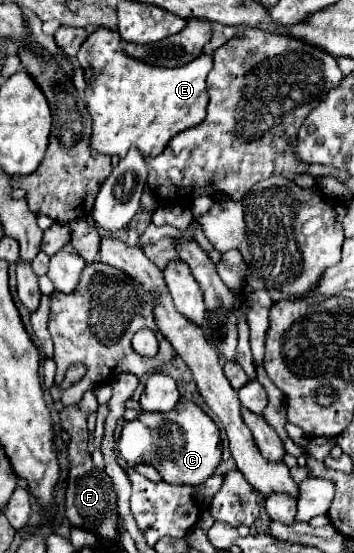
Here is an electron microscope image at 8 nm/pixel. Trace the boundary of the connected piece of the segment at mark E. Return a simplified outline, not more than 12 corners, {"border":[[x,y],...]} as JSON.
{"border":[[96,28],[86,72],[92,150],[156,156],[204,120],[212,56],[128,58]]}

